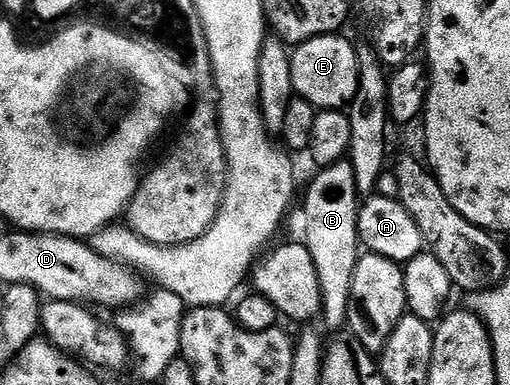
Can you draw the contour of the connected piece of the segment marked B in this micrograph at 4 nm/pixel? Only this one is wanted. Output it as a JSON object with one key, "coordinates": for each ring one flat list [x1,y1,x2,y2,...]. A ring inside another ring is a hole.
{"coordinates":[[348,160,336,162,333,166,321,168,304,191,305,196,305,238,303,245,311,252,321,284,321,311,323,319,331,329,346,325,351,300,351,280,355,276,359,257,357,237,357,211,359,195,355,184,353,164]]}

